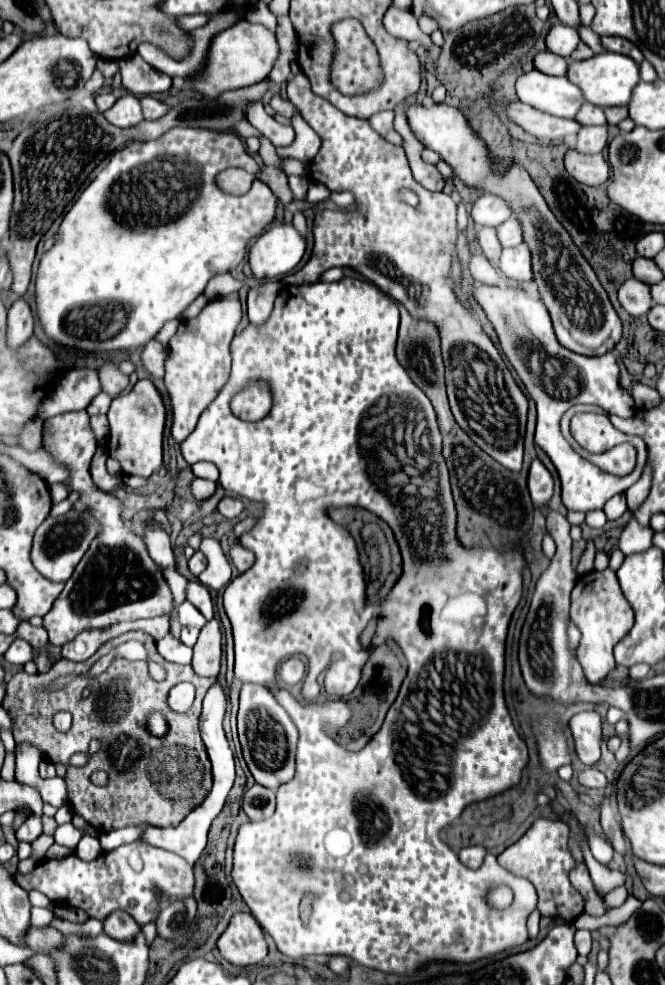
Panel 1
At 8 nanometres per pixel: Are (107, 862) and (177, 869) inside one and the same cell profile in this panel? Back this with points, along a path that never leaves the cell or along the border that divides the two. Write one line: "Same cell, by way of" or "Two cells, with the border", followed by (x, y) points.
Same cell, by way of (114, 856), (130, 875)

